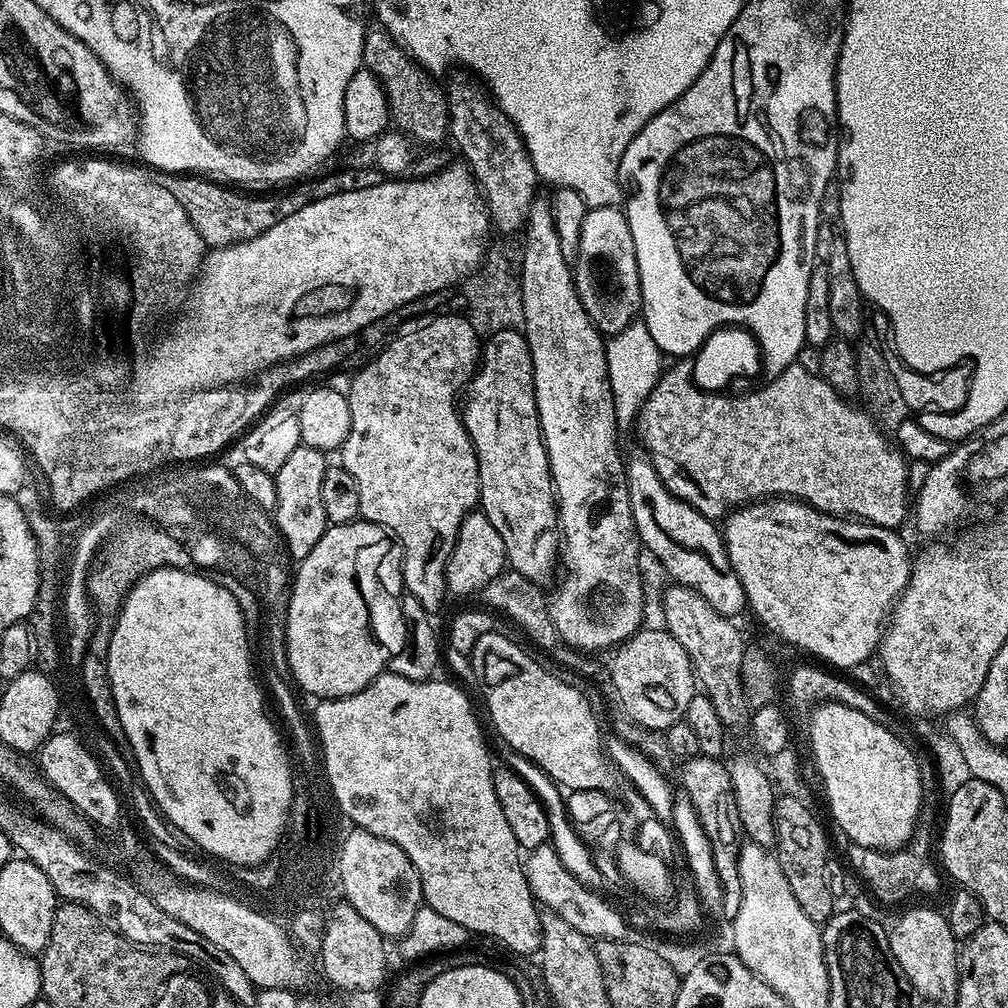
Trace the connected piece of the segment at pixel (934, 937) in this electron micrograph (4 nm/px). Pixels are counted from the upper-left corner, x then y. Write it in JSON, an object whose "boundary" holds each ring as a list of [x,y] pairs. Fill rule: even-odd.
{"boundary":[[[908,908],[888,928],[890,950],[911,991],[928,1000],[955,1001],[958,986],[958,940],[950,932],[947,915],[932,908]]]}

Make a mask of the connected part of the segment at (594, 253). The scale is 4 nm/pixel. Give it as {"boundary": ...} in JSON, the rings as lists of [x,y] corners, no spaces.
{"boundary":[[[619,207],[589,208],[574,261],[578,298],[594,326],[611,338],[641,315],[640,275],[627,215]]]}

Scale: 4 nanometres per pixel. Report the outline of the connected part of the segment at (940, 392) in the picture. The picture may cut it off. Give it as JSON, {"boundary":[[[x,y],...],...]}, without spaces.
{"boundary":[[[876,308],[871,313],[870,324],[876,329],[884,342],[886,362],[890,362],[890,370],[894,370],[894,379],[898,381],[898,390],[902,390],[902,398],[906,398],[909,410],[921,412],[957,412],[958,409],[970,398],[974,387],[973,374],[978,370],[978,360],[972,352],[964,352],[964,356],[956,356],[952,364],[944,368],[920,368],[908,365],[908,356],[900,352],[900,339],[898,330],[892,320],[892,312]]]}

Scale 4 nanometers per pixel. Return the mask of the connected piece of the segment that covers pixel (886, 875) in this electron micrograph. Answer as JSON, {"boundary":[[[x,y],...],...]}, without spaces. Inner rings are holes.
{"boundary":[[[920,822],[912,831],[912,837],[908,839],[907,844],[902,848],[897,848],[895,852],[880,852],[876,848],[849,843],[844,856],[848,859],[849,866],[864,879],[865,886],[870,888],[880,901],[886,904],[896,904],[918,892],[930,894],[939,886],[941,873],[934,863],[933,853],[932,856],[928,853],[928,847],[931,844],[933,847],[934,844],[933,836],[934,832],[931,832],[924,822]],[[932,860],[934,865],[932,865]]]}

